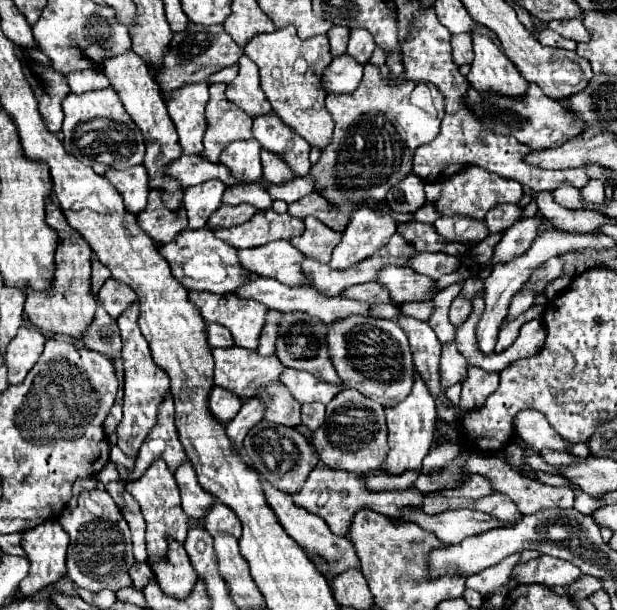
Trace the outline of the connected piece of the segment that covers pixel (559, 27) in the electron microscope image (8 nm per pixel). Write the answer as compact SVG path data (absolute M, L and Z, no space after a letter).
M571 19L571 21L549 21L549 27L553 31L557 31L559 35L563 37L569 37L569 39L575 39L577 43L581 41L589 41L589 31L585 29L583 21L581 19Z

